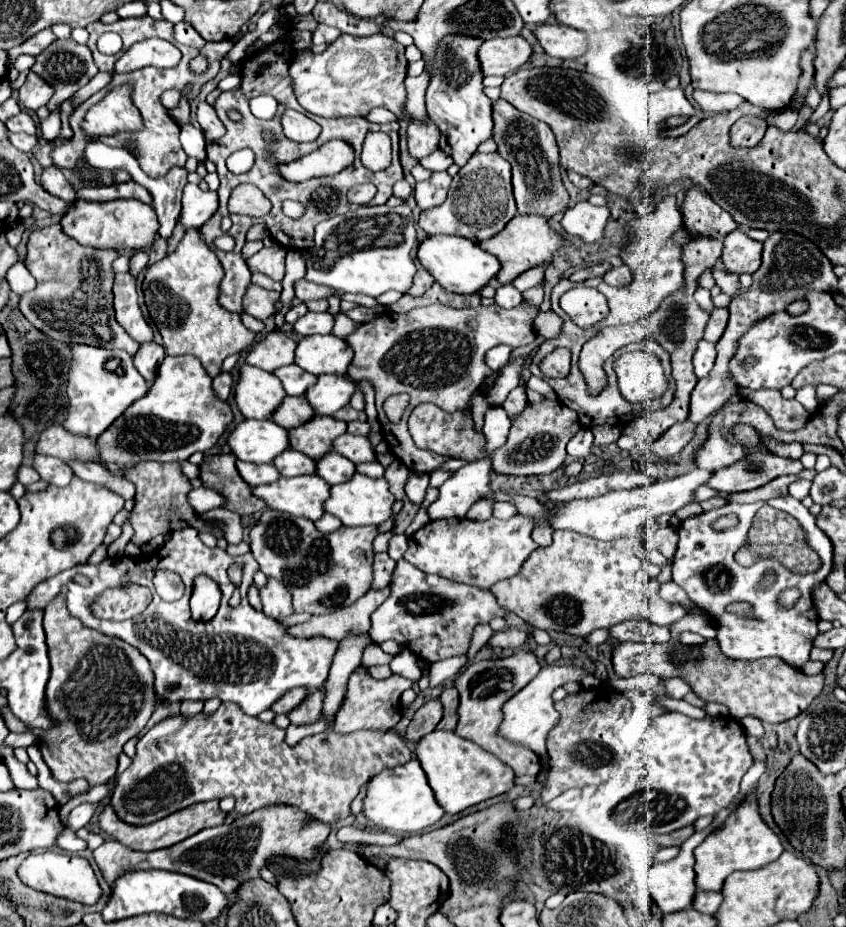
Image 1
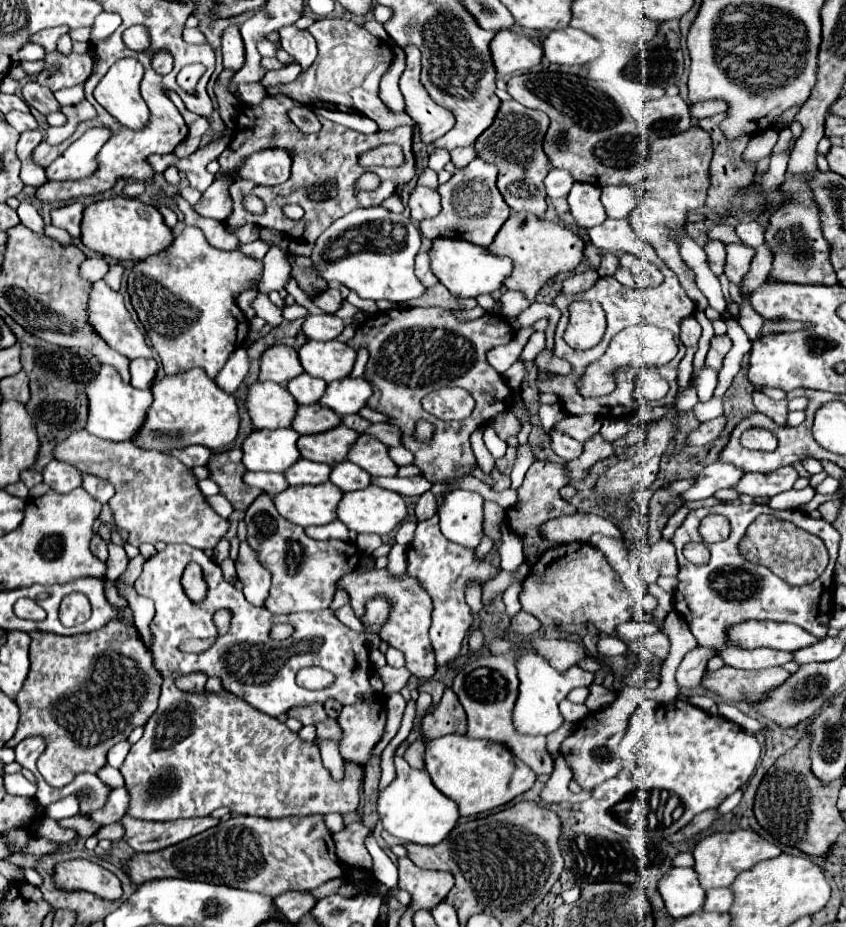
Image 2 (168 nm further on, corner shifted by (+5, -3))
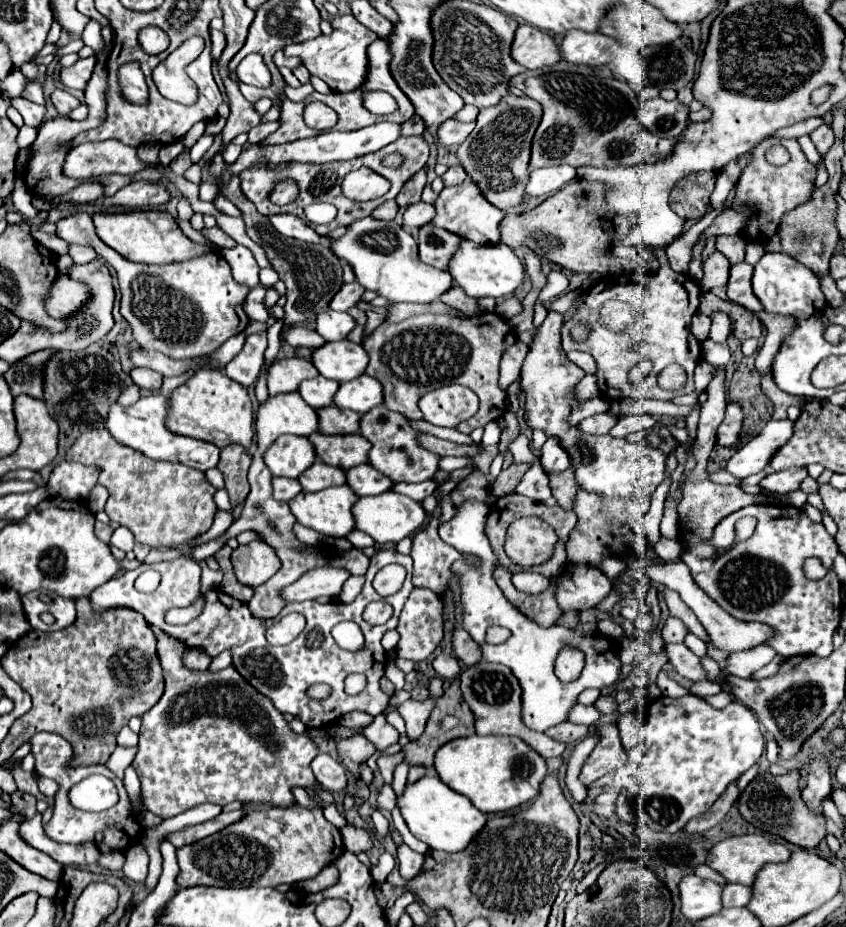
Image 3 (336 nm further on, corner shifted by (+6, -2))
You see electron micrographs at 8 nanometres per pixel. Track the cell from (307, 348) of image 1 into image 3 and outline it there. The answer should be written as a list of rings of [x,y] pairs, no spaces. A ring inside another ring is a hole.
[[[350,340],[326,342],[316,348],[312,354],[312,362],[324,378],[336,382],[348,382],[364,374],[370,358],[362,344],[354,344]]]

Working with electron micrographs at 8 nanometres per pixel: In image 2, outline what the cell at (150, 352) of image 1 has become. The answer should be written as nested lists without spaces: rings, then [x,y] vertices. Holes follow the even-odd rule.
[[[133,359],[131,365],[131,383],[137,389],[149,389],[151,381],[157,373],[157,361],[155,359]]]

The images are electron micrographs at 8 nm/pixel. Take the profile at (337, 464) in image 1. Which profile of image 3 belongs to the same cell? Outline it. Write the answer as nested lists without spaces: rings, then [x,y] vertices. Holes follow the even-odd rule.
[[[370,464],[356,466],[356,468],[348,470],[346,478],[348,478],[348,486],[358,496],[378,496],[378,494],[392,490],[392,486],[394,486],[394,482],[388,476],[384,476]]]

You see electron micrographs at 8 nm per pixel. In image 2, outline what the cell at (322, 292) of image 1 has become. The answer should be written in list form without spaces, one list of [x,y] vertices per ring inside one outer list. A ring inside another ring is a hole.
[[[327,287],[325,291],[321,291],[321,293],[317,293],[317,295],[311,297],[311,303],[317,305],[317,307],[321,307],[327,313],[335,313],[339,309],[341,301],[343,301],[343,297],[341,297],[341,293],[339,293],[337,287]]]

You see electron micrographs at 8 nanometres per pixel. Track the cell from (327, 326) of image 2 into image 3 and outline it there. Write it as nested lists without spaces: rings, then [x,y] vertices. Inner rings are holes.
[[[326,310],[326,312],[318,314],[318,318],[316,318],[316,332],[322,338],[326,338],[328,342],[346,340],[354,326],[356,326],[354,318],[350,314],[346,314],[346,312]]]

